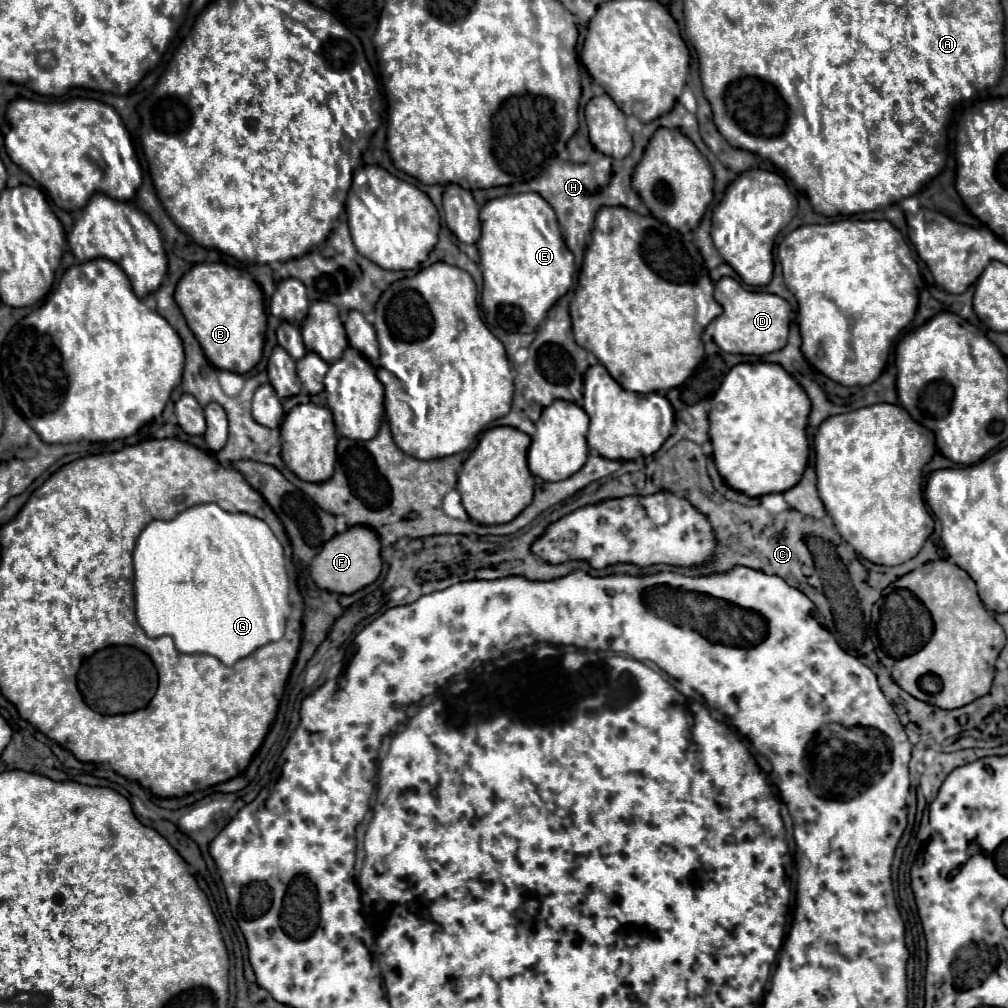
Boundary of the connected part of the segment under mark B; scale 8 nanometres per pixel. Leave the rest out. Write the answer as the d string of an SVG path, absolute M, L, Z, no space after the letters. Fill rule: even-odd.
M199 263L181 277L175 301L181 307L189 329L197 337L205 357L217 367L247 373L262 357L267 315L263 293L248 272L225 263Z

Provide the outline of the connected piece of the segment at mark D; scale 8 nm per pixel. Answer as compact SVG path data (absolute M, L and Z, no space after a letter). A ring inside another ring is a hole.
M721 277L717 281L715 301L723 307L723 313L713 321L711 337L723 351L739 355L767 355L785 347L791 313L791 307L785 299L771 293L747 291L739 281Z

